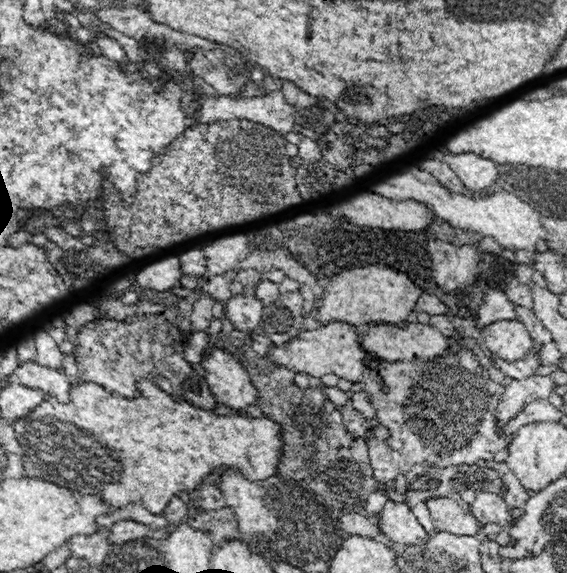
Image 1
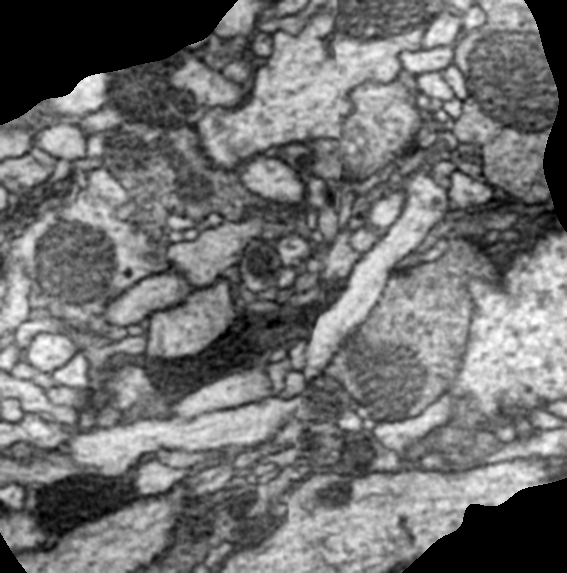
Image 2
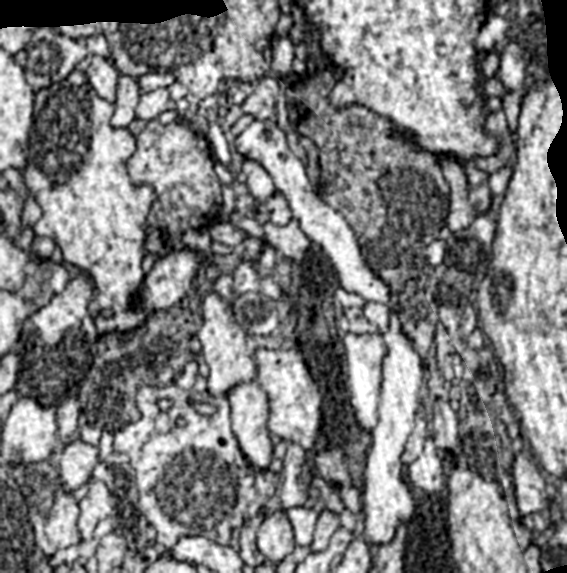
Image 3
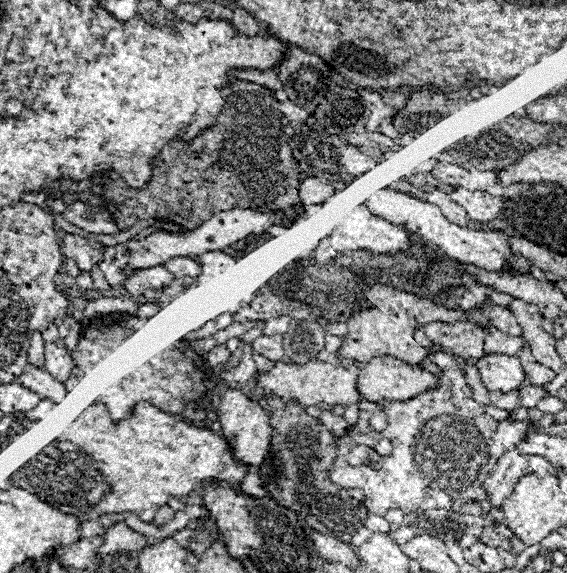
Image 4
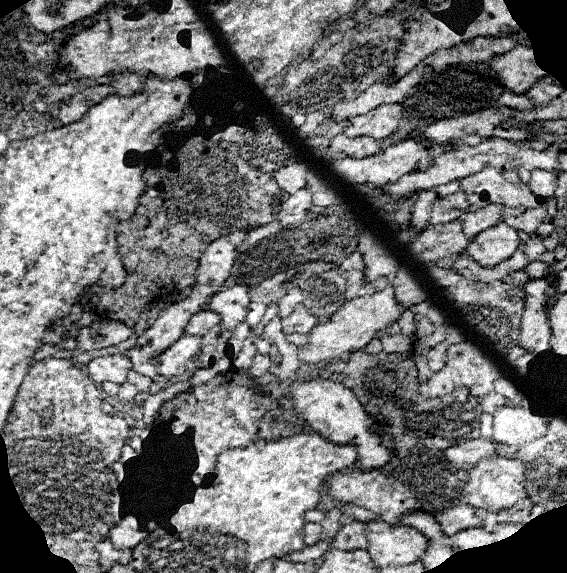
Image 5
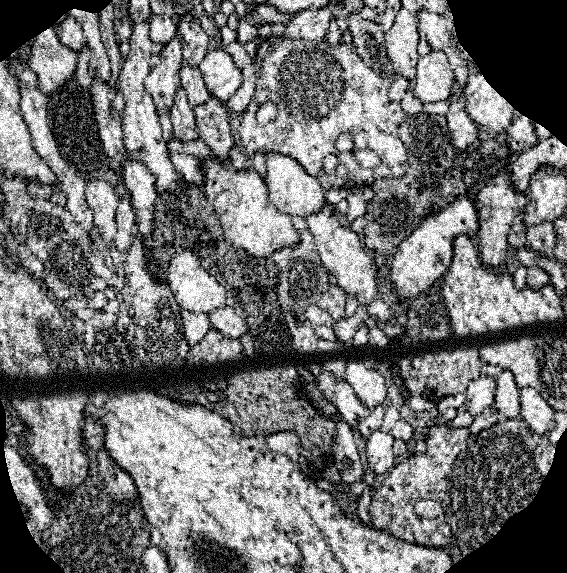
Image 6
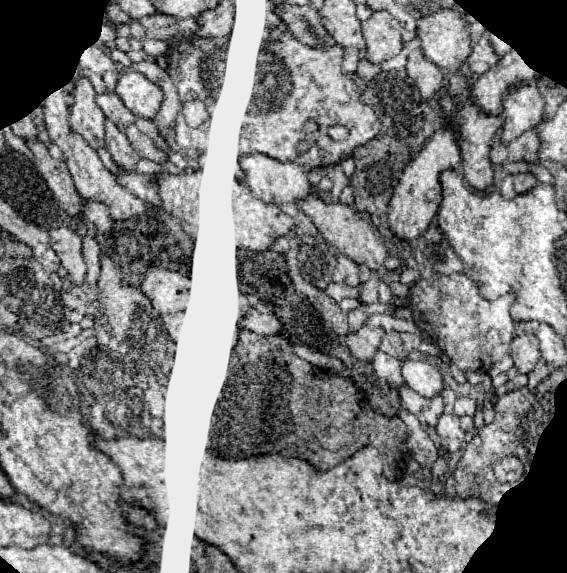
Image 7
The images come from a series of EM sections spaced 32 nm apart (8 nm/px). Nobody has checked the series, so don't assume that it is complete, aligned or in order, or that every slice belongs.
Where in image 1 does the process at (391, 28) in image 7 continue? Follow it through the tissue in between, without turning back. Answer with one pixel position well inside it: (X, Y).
(397, 522)

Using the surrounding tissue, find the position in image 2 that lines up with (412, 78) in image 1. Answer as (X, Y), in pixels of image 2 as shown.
(293, 535)

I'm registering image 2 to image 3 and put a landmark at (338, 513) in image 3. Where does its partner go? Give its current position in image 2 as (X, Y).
(91, 404)

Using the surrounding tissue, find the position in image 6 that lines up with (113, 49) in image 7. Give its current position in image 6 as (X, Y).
(212, 24)

